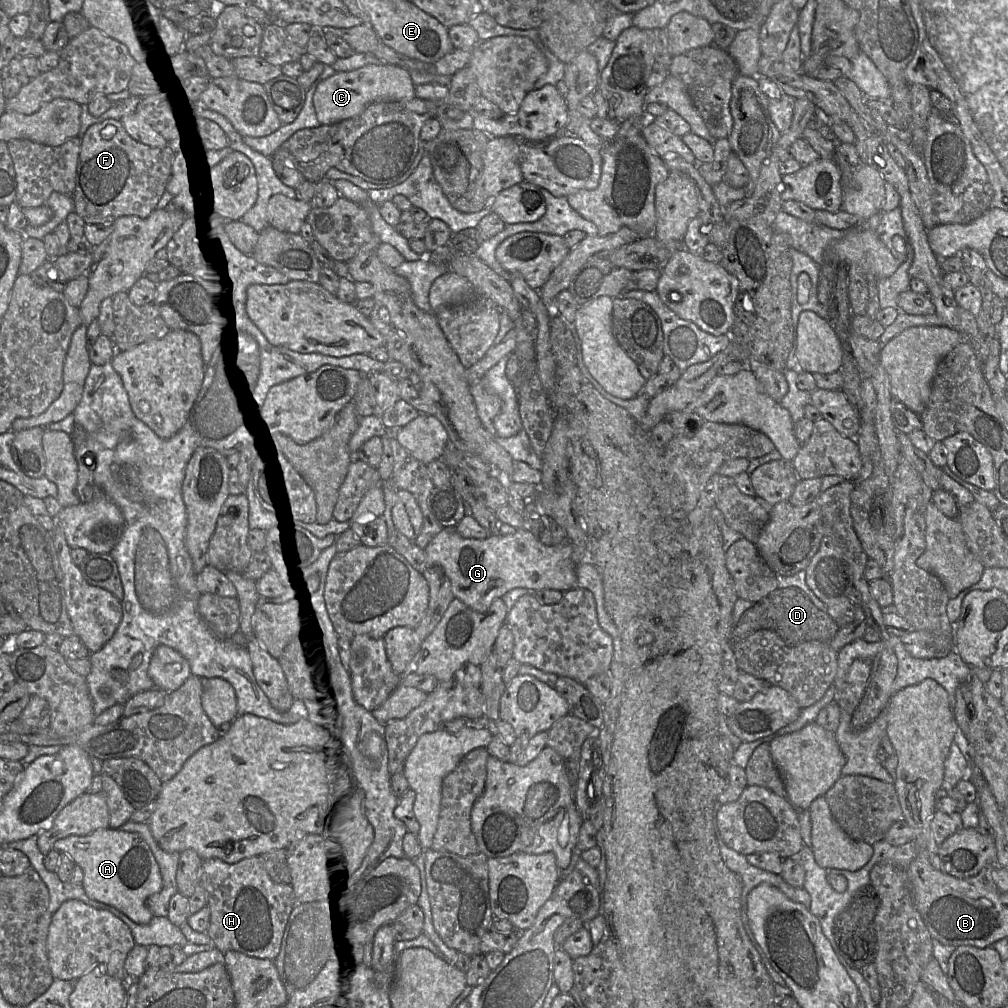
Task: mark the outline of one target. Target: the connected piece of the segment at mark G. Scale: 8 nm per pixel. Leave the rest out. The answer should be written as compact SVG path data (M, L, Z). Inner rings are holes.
M444 528L424 548L428 565L439 566L449 579L454 598L466 604L471 610L485 613L495 599L507 592L524 588L530 592L547 589L566 592L577 587L577 564L572 560L572 546L563 542L556 546L544 545L537 536L525 529L517 529L509 534L491 533L485 539L462 537L454 528Z

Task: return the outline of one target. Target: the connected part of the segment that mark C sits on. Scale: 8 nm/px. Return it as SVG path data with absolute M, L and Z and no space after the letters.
M368 64L351 71L336 72L321 81L313 95L313 105L321 125L335 124L362 113L371 103L409 100L415 96L415 84L407 69L392 64Z

